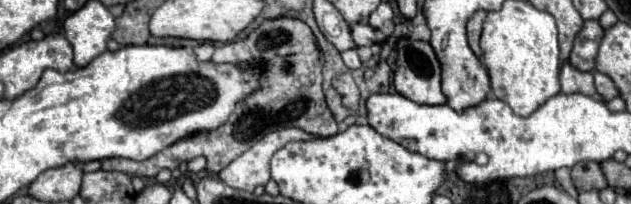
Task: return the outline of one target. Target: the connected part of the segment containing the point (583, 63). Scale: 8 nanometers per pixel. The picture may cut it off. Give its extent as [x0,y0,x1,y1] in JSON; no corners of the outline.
[571,20,605,70]

